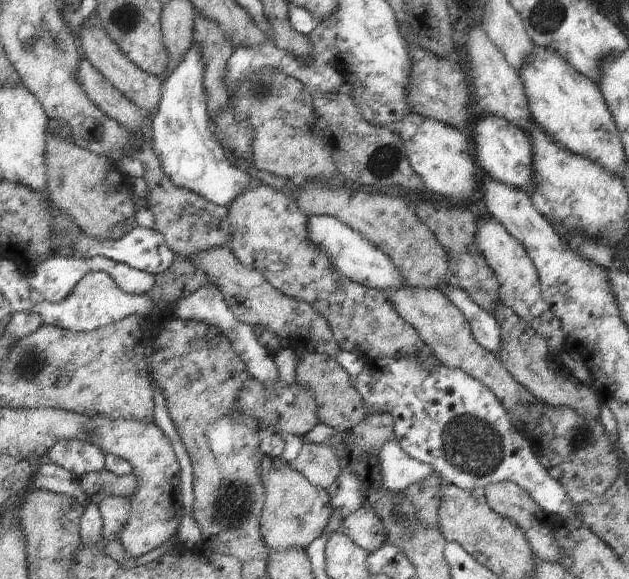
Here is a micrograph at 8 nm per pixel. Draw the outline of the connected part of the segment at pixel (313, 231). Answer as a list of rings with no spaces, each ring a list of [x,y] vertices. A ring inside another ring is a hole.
[[[308,216],[307,235],[308,240],[329,258],[332,270],[341,277],[381,291],[406,285],[404,277],[392,261],[378,247],[340,219],[331,216]]]

